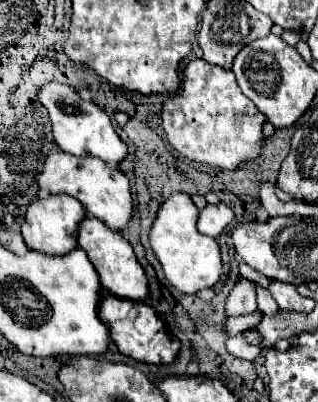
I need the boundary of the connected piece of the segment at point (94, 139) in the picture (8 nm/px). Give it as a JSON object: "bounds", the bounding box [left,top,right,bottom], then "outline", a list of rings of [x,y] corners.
{"bounds":[35,82,127,166],"outline":[[[47,82],[37,92],[35,100],[47,108],[53,138],[63,152],[69,152],[73,156],[99,156],[111,166],[117,166],[127,156],[127,146],[117,136],[111,118],[95,102],[83,100],[71,86],[65,86],[61,82]]]}

